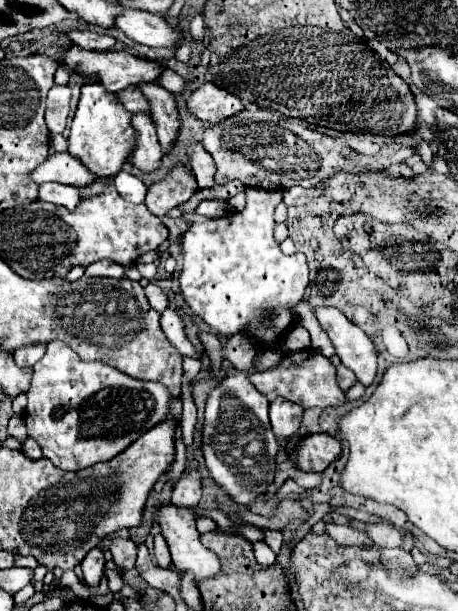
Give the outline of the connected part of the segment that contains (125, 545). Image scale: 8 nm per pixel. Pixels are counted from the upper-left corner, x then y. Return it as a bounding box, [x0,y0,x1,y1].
[110,534,136,570]

